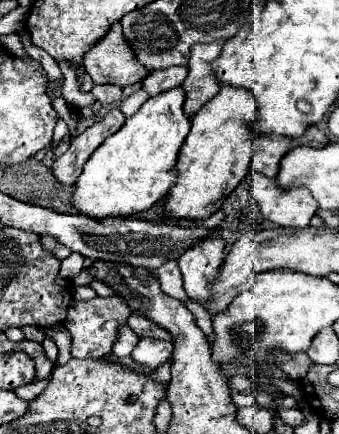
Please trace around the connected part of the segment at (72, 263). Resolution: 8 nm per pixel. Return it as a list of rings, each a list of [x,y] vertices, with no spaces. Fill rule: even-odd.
[[[72,252],[69,257],[60,261],[60,275],[67,279],[73,278],[83,269],[84,261],[81,254]]]

